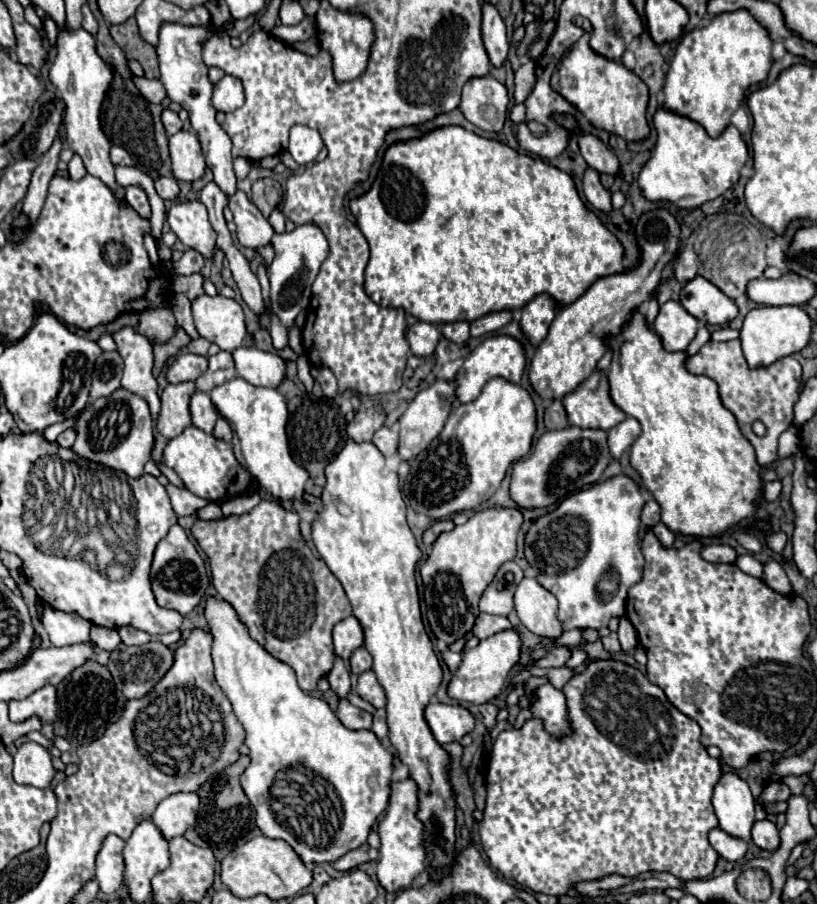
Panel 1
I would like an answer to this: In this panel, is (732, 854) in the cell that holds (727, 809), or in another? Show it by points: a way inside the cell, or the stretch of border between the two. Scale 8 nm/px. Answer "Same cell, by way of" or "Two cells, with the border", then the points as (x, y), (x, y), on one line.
Two cells, with the border (718, 828), (728, 833), (729, 836), (737, 837), (737, 840), (745, 841), (745, 844), (749, 845)

